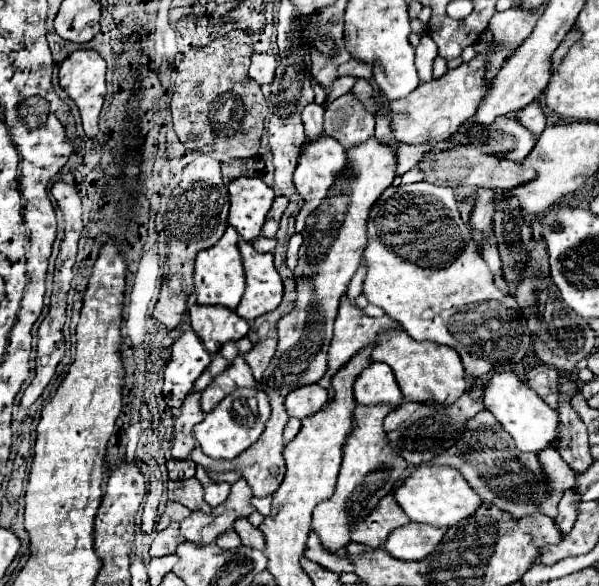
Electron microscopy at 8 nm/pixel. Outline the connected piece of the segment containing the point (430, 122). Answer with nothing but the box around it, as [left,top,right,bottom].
[389,55,487,145]

